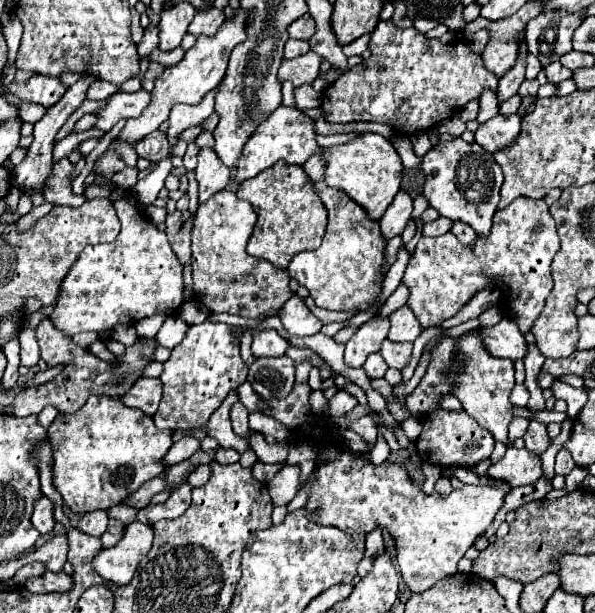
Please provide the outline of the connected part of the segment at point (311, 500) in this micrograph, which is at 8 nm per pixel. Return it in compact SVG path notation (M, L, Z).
M339 449L335 459L317 465L315 483L307 493L305 507L311 511L309 517L317 525L365 535L375 529L387 531L395 541L405 583L413 593L423 593L435 585L435 581L457 573L459 559L473 545L477 535L493 523L509 491L511 487L505 485L505 481L493 481L493 485L485 487L465 485L453 489L447 497L437 491L425 495L403 465L393 461L373 465L369 453Z

